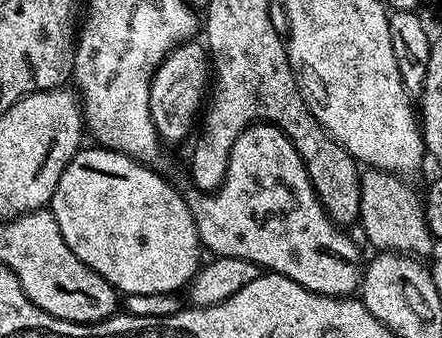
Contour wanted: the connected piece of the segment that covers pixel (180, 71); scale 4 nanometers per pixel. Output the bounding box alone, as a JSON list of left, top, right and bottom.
[151,38,209,145]

